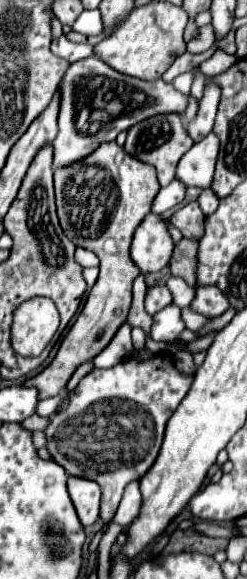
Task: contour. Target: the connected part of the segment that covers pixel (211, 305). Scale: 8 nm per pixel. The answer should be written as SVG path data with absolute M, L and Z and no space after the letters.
M197 286L191 310L203 316L221 316L229 308L229 300L217 286Z

